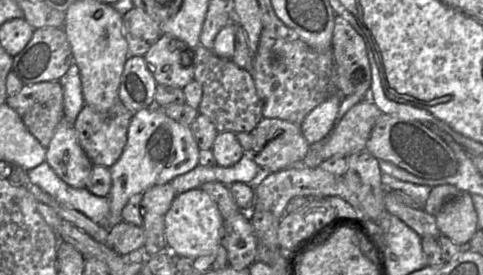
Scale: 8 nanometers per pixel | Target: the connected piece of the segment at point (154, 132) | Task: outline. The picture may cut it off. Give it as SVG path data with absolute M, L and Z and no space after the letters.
M152 106L134 113L127 132L125 148L117 162L109 168L112 185L108 195L110 211L105 227L112 227L123 221L122 211L134 194L143 194L155 185L170 183L175 177L185 174L199 165L200 149L189 126L184 126L168 117L161 108Z

